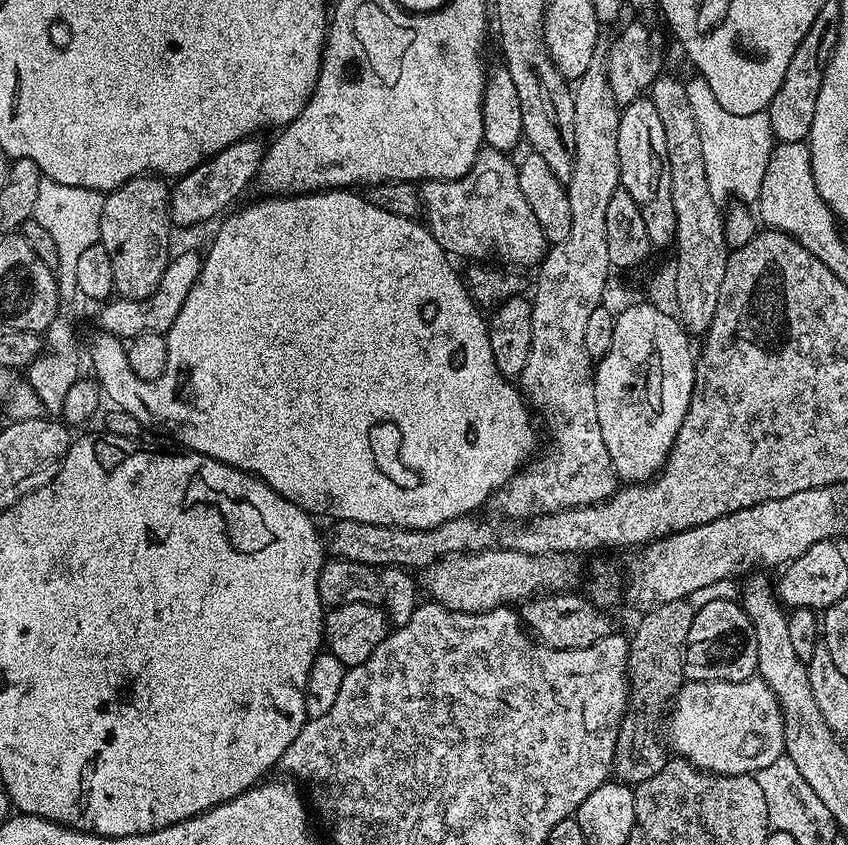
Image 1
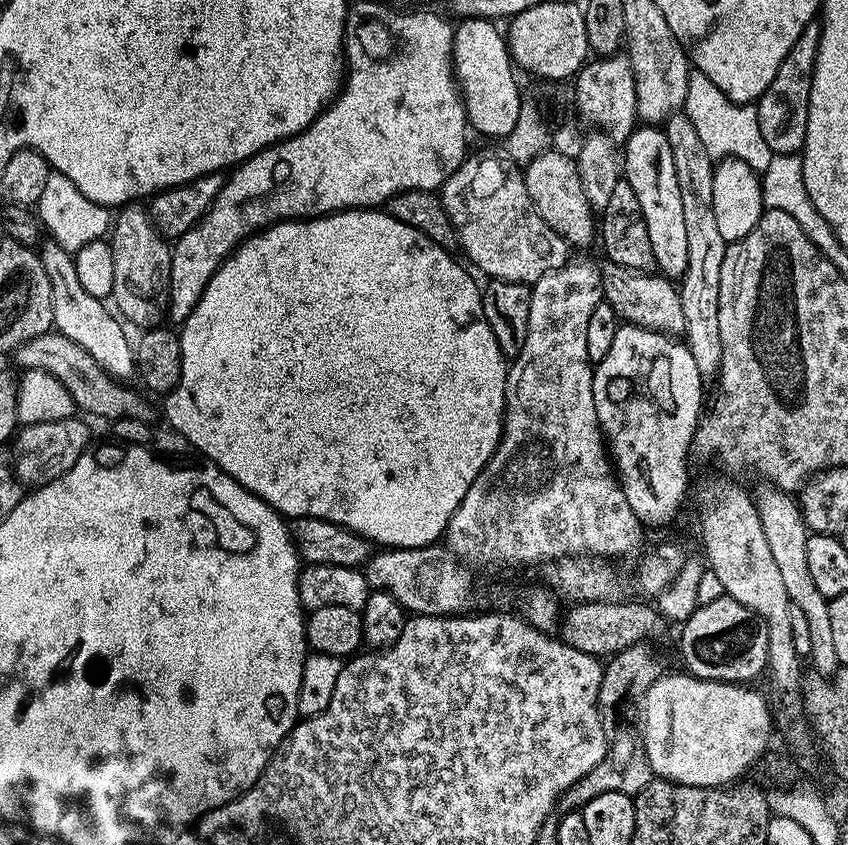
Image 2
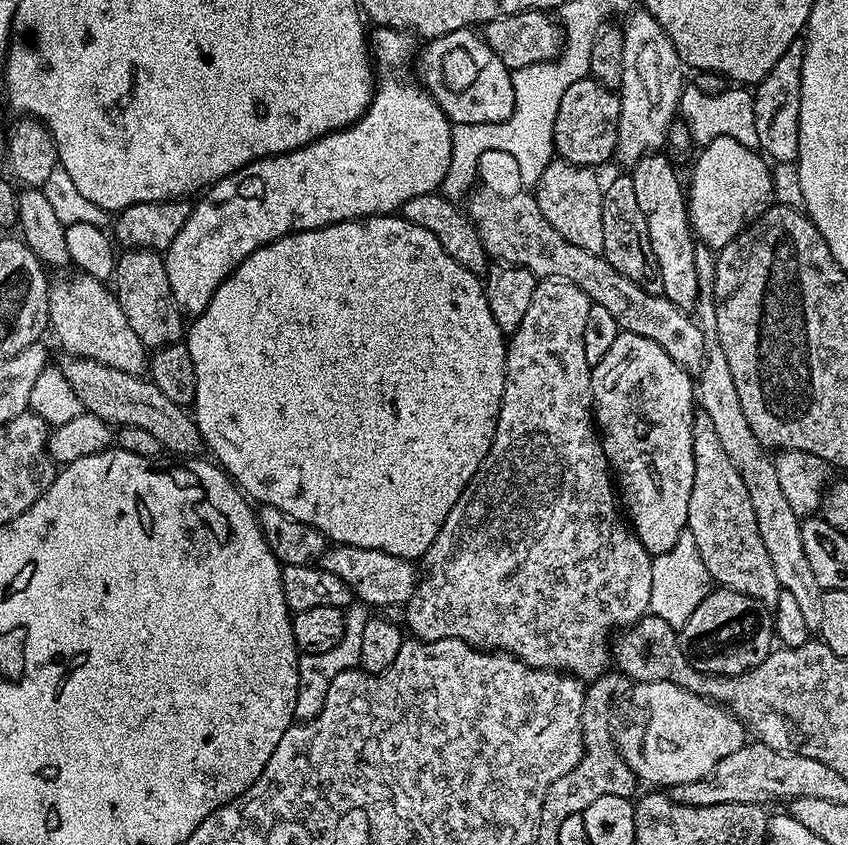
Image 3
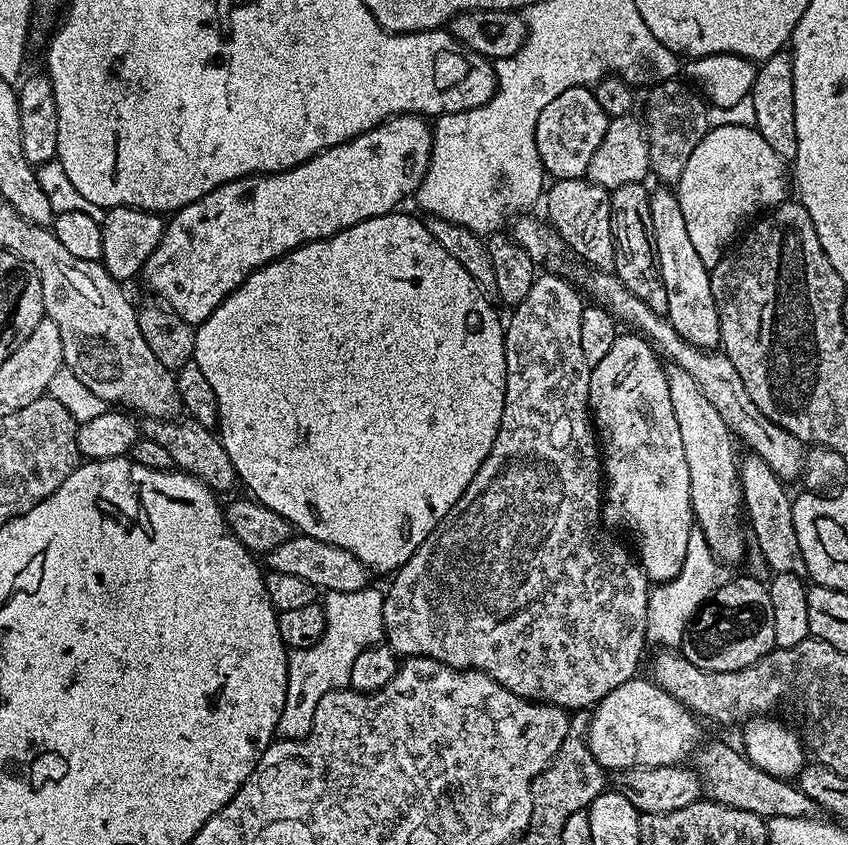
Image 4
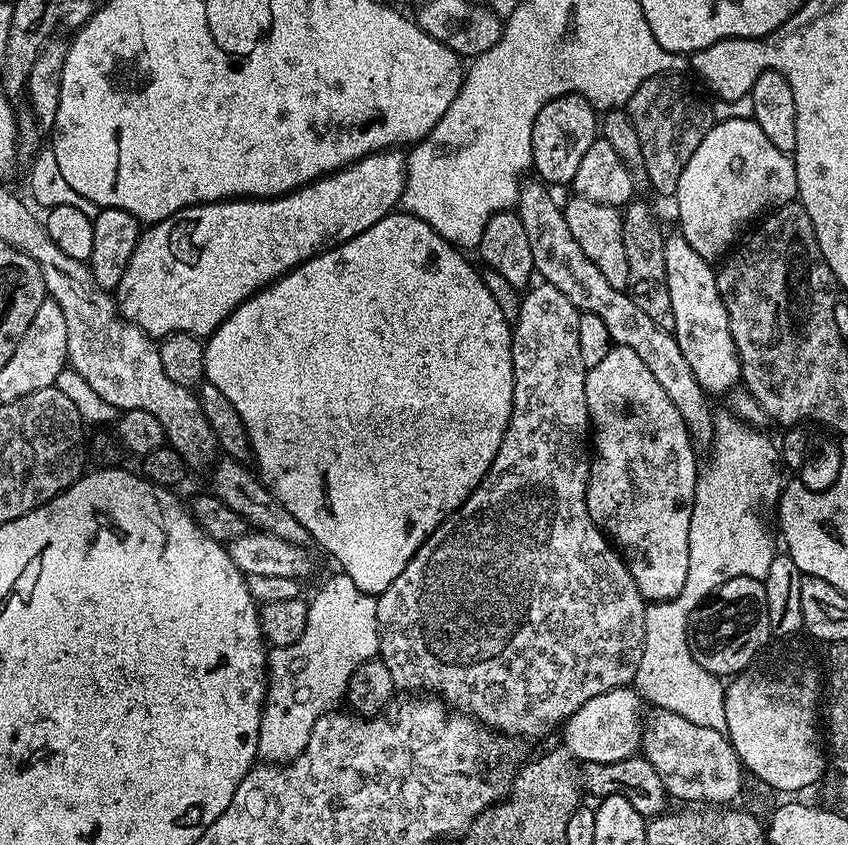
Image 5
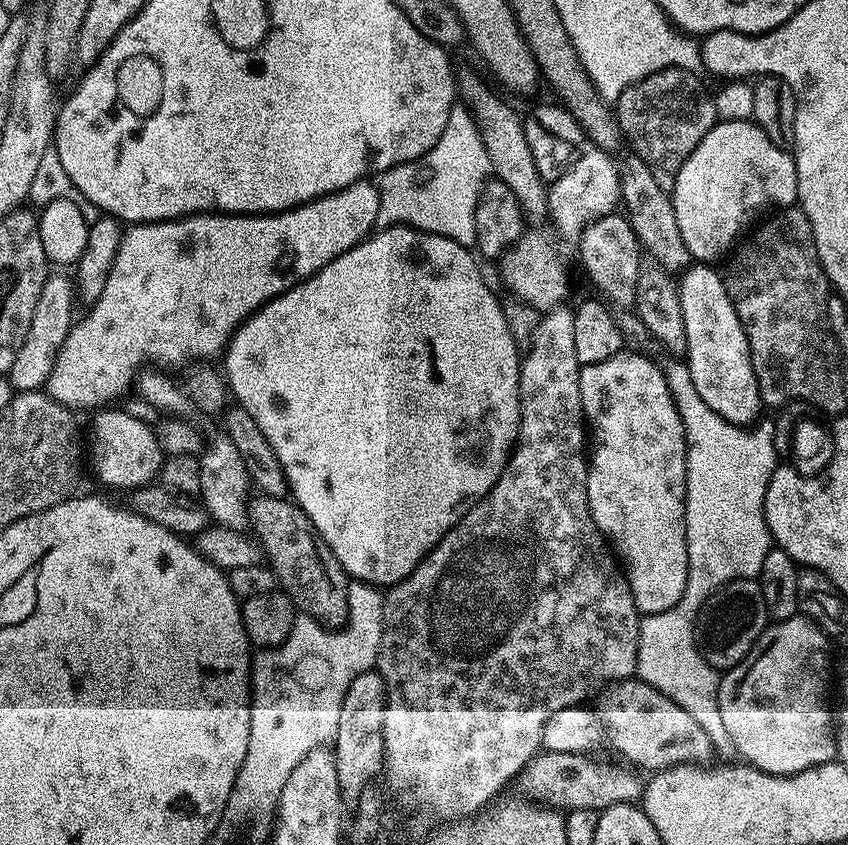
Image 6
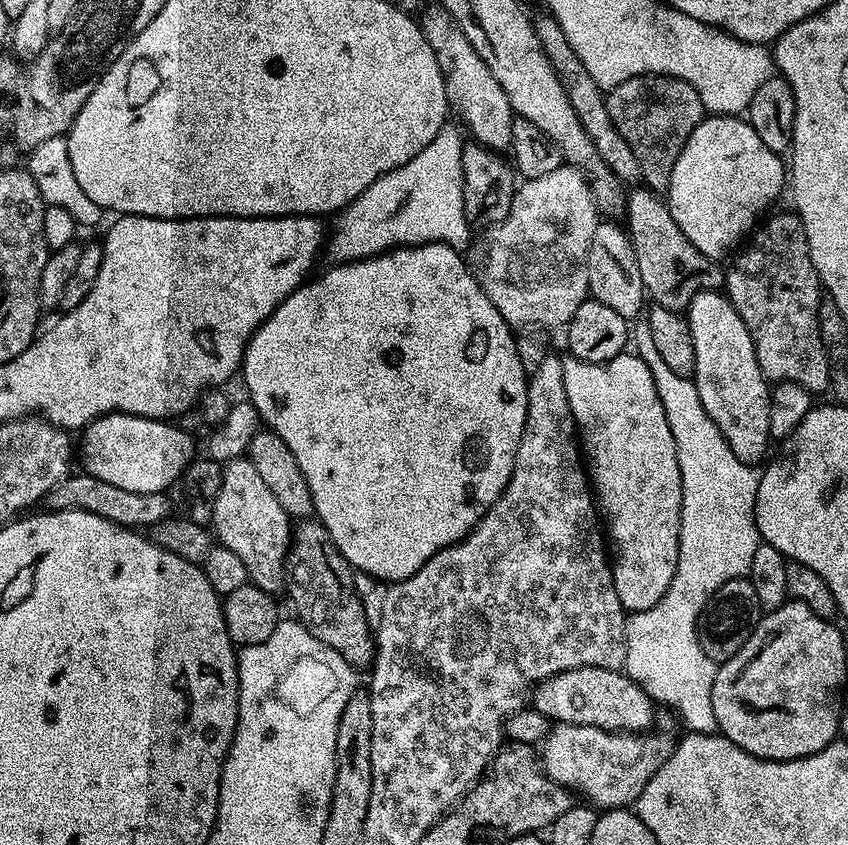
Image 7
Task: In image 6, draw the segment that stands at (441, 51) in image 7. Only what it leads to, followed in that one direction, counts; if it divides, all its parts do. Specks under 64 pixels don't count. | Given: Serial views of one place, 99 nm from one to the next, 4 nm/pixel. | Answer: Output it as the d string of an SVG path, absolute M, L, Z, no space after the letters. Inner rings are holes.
M461 75L458 80L458 92L480 128L495 179L506 182L506 186L514 190L514 198L518 198L525 217L547 217L546 181L538 174L538 166L534 166L534 154L530 154L530 145L526 143L521 113L516 113L506 101L499 100L476 76Z

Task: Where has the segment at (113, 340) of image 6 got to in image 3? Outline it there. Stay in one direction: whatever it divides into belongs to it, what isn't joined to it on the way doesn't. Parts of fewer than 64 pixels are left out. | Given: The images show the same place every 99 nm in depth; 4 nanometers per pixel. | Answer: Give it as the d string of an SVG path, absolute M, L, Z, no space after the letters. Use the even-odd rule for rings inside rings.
M377 27L375 31L376 33L371 33L370 36L370 51L373 61L378 65L378 87L375 89L372 101L368 104L367 110L365 110L364 115L360 119L356 120L353 124L349 124L347 128L341 128L339 132L327 132L314 142L310 142L293 152L283 152L277 156L263 156L261 160L255 160L246 166L242 166L237 172L232 172L229 176L222 177L218 183L211 185L199 197L201 200L198 202L195 201L192 204L192 212L186 218L182 230L178 230L178 238L174 238L174 242L170 242L167 252L163 253L166 278L170 278L170 290L181 312L192 318L199 316L201 312L206 310L206 306L210 306L210 298L214 298L214 290L218 290L218 286L222 286L224 279L247 256L254 254L254 250L258 250L278 238L288 236L291 232L318 230L319 228L325 228L343 220L359 220L365 216L386 216L395 213L410 198L421 196L427 192L437 191L443 185L446 174L450 170L452 129L454 125L445 112L440 109L438 102L434 102L434 98L429 96L423 87L417 83L413 73L410 71L410 61L414 56L414 48L412 52L413 37L407 32L399 32L397 28Z

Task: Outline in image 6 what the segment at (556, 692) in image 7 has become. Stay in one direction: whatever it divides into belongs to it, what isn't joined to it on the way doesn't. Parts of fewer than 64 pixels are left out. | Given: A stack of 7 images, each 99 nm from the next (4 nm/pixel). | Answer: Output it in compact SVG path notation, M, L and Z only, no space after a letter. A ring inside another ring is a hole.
M618 680L607 685L595 700L594 711L604 723L607 743L612 743L626 759L637 764L634 765L637 769L645 768L648 774L655 774L679 764L704 766L713 759L712 743L706 738L706 730L702 730L678 702L666 698L666 694L645 680Z

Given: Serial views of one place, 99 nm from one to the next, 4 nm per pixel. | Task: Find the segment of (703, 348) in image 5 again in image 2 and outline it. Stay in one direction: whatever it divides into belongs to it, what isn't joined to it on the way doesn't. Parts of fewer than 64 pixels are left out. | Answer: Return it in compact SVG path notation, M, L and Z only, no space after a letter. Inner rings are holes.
M637 126L633 128L628 139L622 144L622 176L627 180L630 190L634 190L635 196L638 198L638 206L642 206L642 218L646 218L646 234L650 234L650 250L654 250L654 262L656 268L669 280L676 282L684 275L686 270L686 261L688 259L688 241L686 239L686 221L682 215L682 194L678 190L678 178L674 174L674 154L670 154L670 142L666 142L666 134L656 126Z

